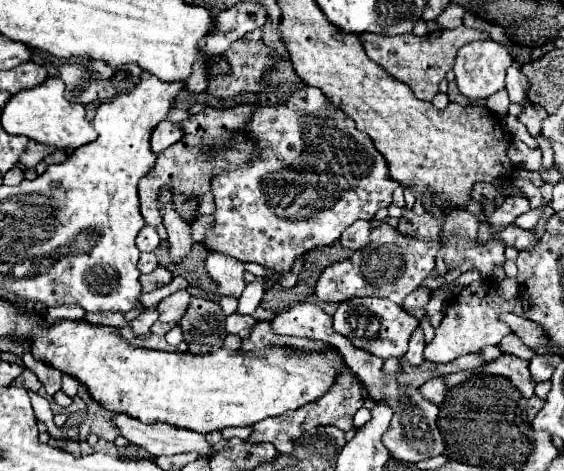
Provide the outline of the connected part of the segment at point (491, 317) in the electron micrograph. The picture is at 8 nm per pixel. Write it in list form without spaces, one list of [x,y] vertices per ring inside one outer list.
[[[486,280],[484,282],[472,282],[470,286],[462,288],[450,300],[446,316],[444,316],[442,324],[436,328],[434,340],[430,344],[426,344],[426,348],[424,348],[424,360],[436,362],[436,364],[446,364],[458,356],[478,352],[480,348],[484,348],[488,344],[500,344],[500,340],[506,334],[510,334],[510,328],[498,320],[498,314],[508,312],[508,310],[522,314],[522,304],[520,304],[518,296],[514,300],[506,302],[490,288],[490,282],[486,282]]]

